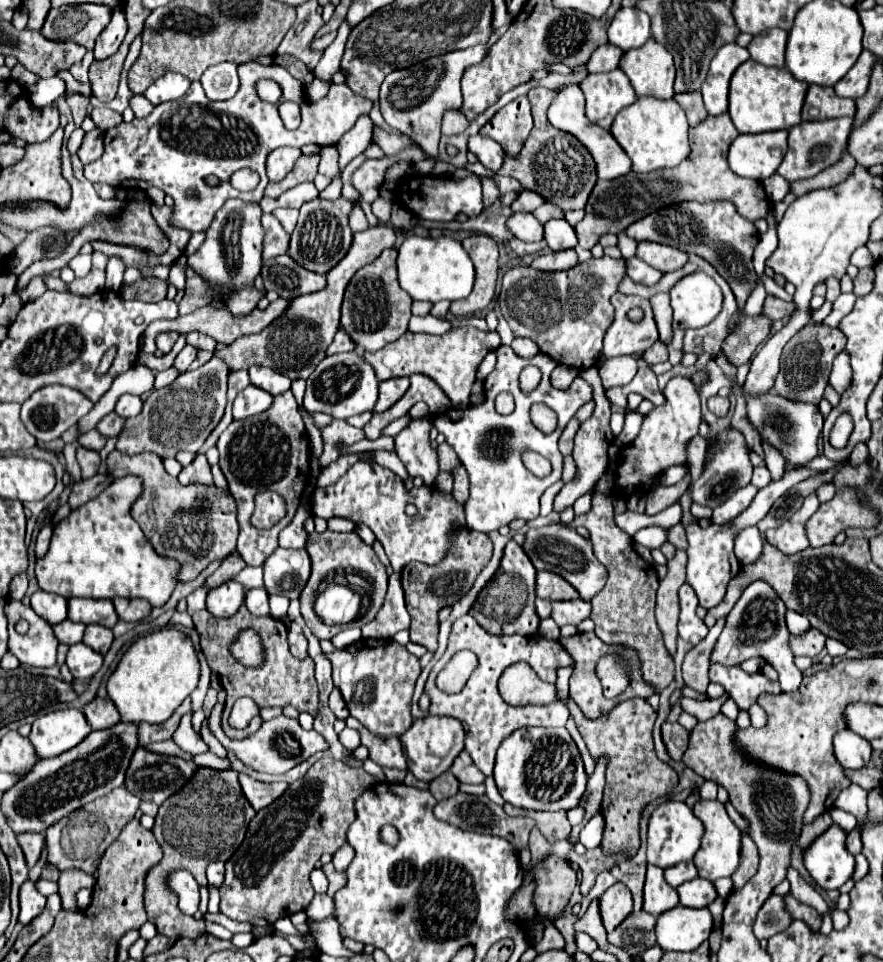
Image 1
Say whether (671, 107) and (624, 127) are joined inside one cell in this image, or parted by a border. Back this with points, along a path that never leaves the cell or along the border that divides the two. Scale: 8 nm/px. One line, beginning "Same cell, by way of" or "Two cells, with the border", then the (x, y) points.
Same cell, by way of (649, 129)

